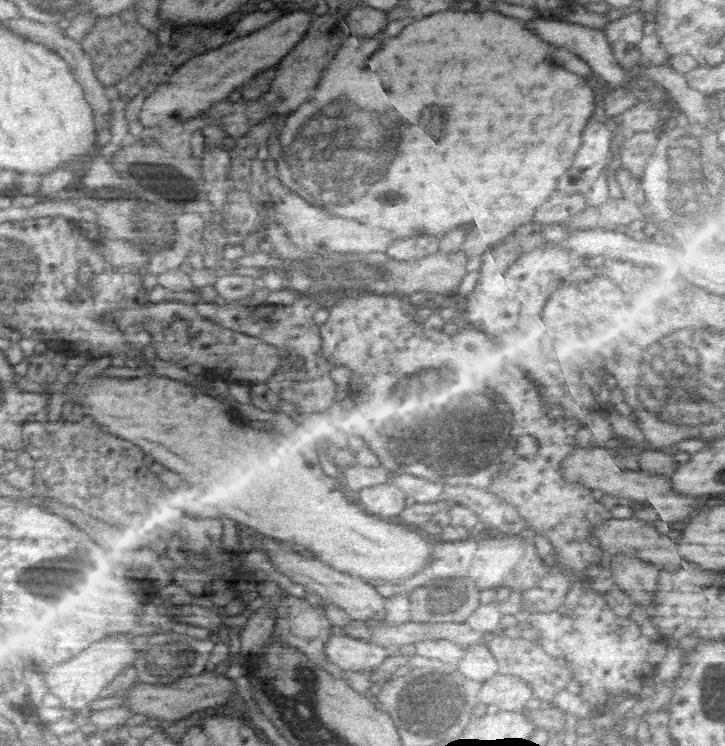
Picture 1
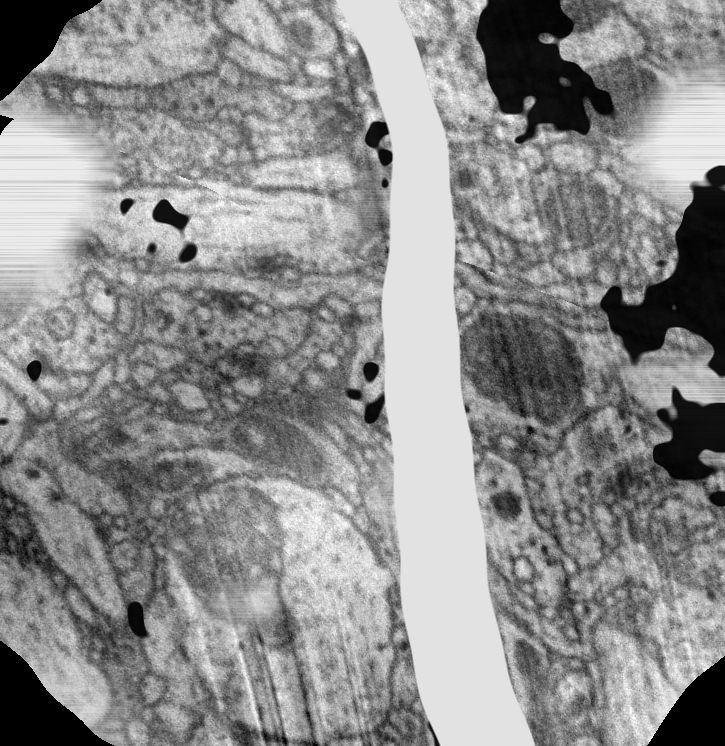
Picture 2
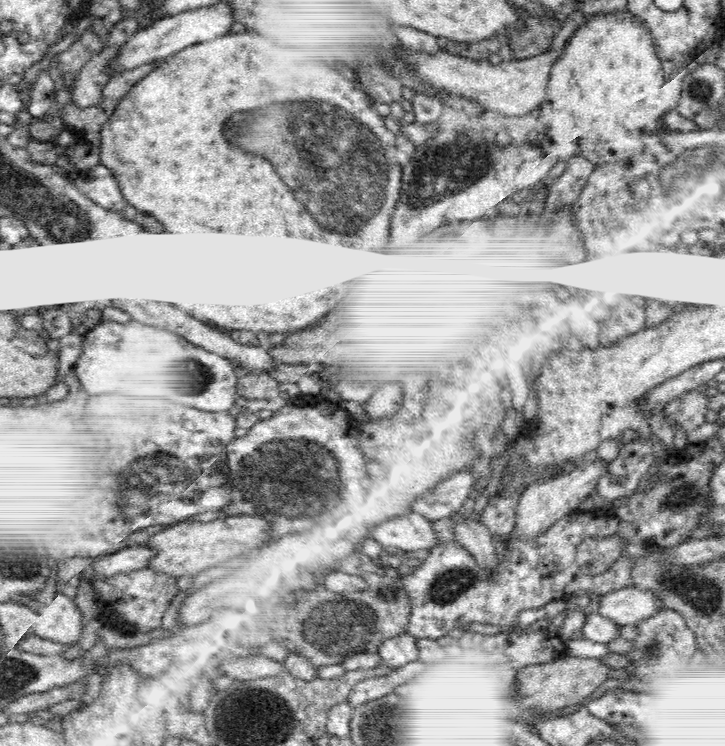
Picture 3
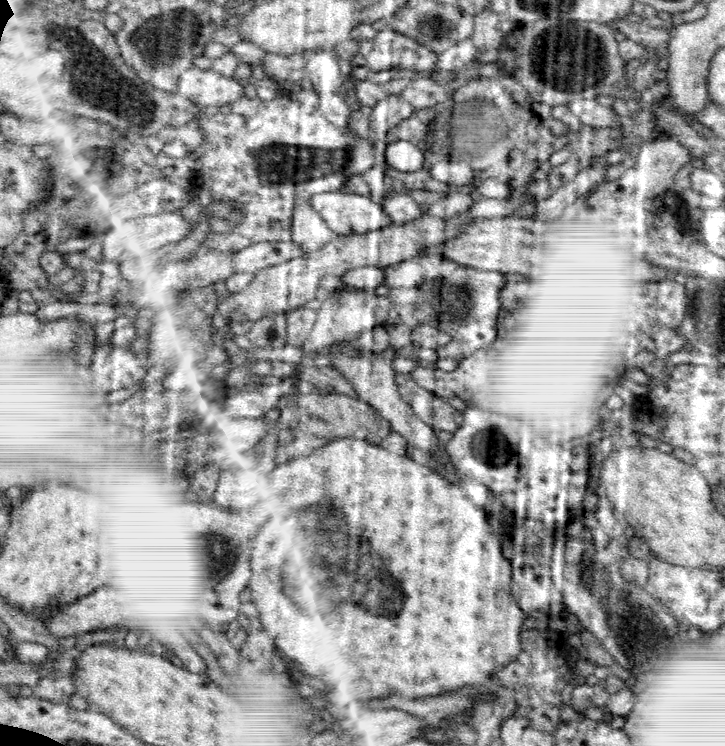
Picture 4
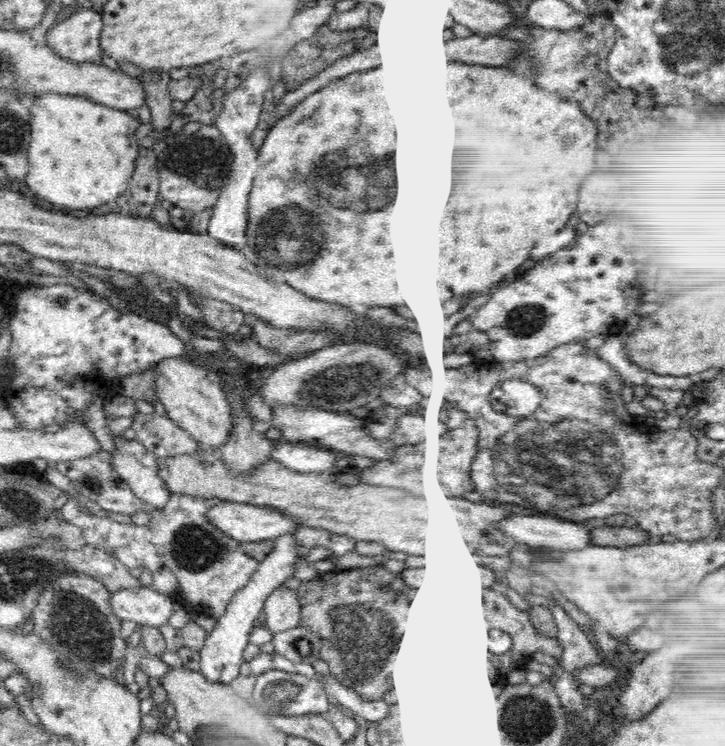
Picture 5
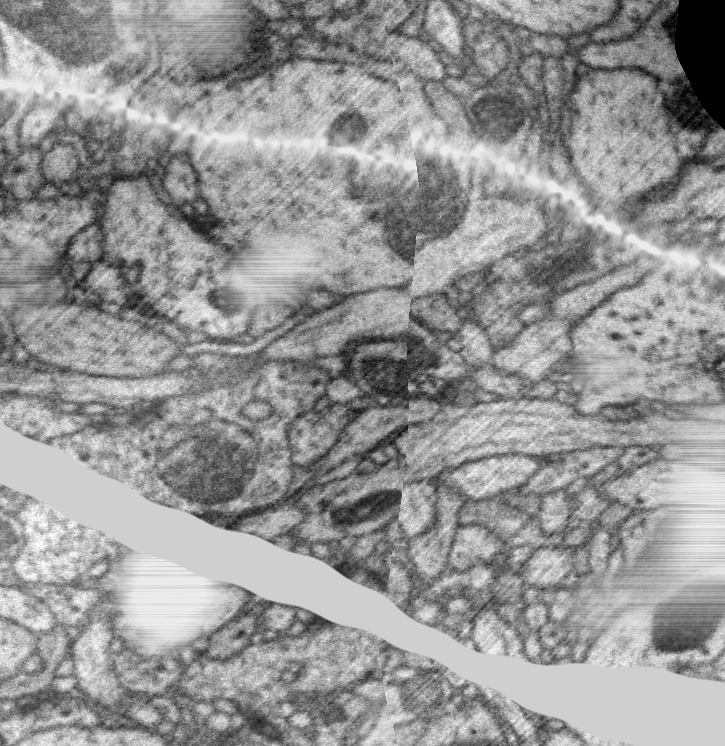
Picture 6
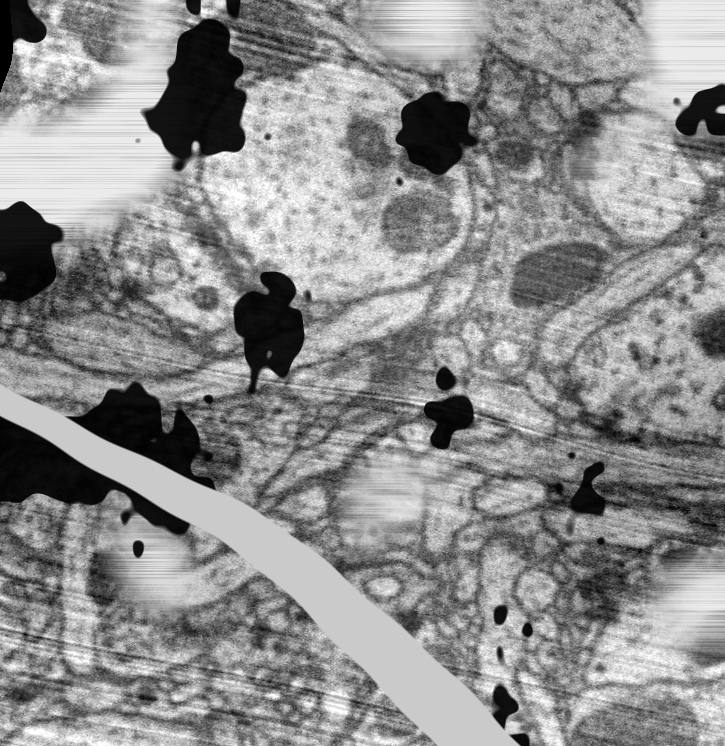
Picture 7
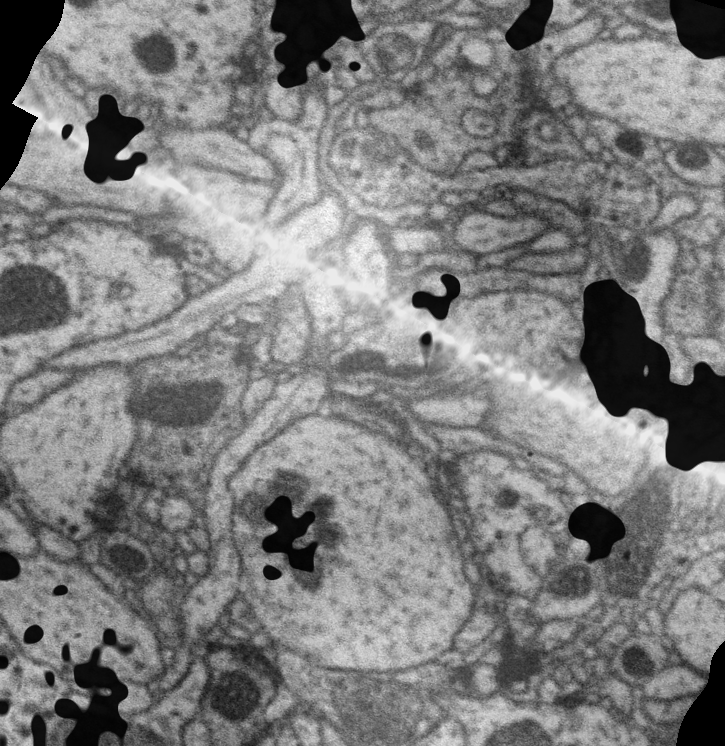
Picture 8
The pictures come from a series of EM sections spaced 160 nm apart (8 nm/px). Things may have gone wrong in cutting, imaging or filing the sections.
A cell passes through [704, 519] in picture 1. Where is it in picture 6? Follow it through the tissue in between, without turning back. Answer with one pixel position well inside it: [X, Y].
[11, 603]

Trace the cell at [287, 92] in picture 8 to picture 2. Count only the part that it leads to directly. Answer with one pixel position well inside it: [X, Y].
[239, 9]

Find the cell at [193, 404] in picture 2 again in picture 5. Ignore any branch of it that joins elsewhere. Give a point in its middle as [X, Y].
[239, 119]

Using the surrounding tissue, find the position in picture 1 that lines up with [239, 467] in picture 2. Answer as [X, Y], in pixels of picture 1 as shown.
[306, 232]

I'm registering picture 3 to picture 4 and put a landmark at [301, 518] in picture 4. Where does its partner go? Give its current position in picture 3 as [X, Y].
[356, 211]

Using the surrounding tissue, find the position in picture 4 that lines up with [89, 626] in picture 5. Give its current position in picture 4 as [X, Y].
[172, 53]

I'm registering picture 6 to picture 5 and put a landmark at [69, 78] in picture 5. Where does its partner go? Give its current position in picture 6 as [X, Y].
[629, 36]

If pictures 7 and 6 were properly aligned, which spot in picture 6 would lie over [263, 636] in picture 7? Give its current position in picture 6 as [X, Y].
[280, 657]

